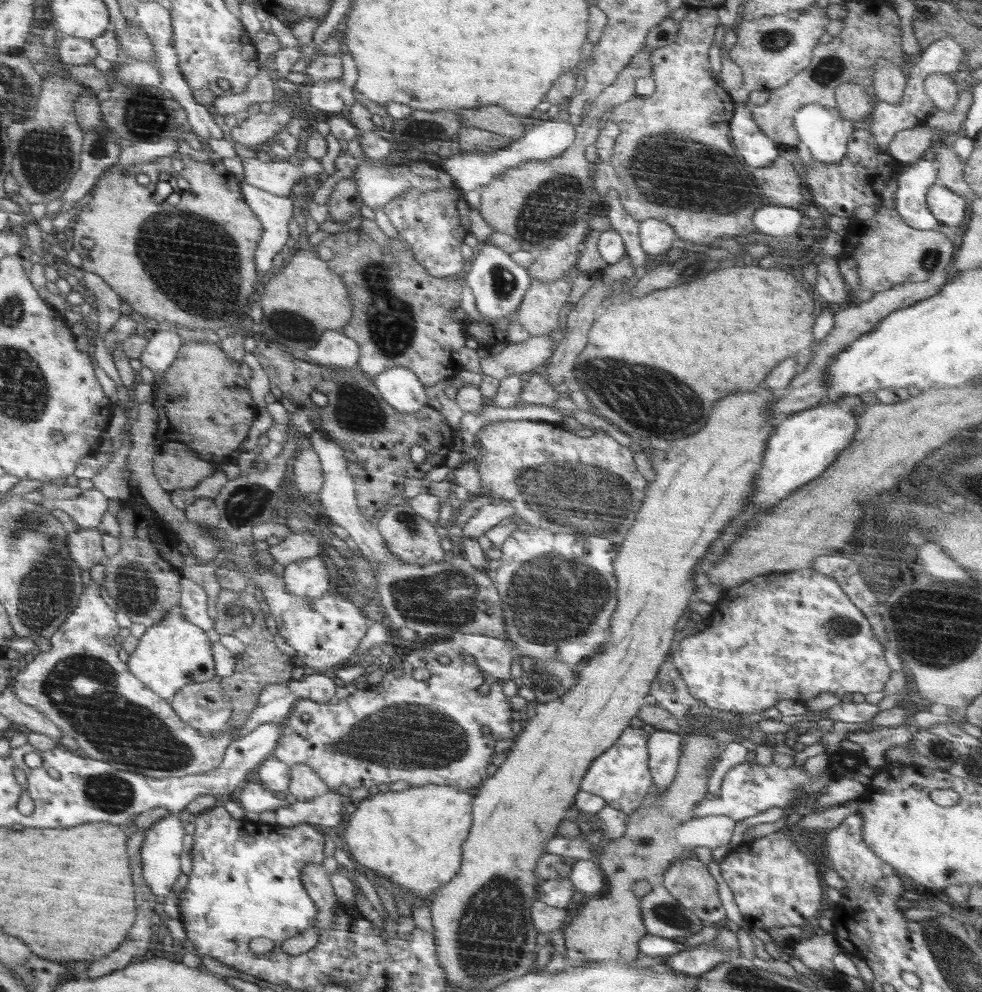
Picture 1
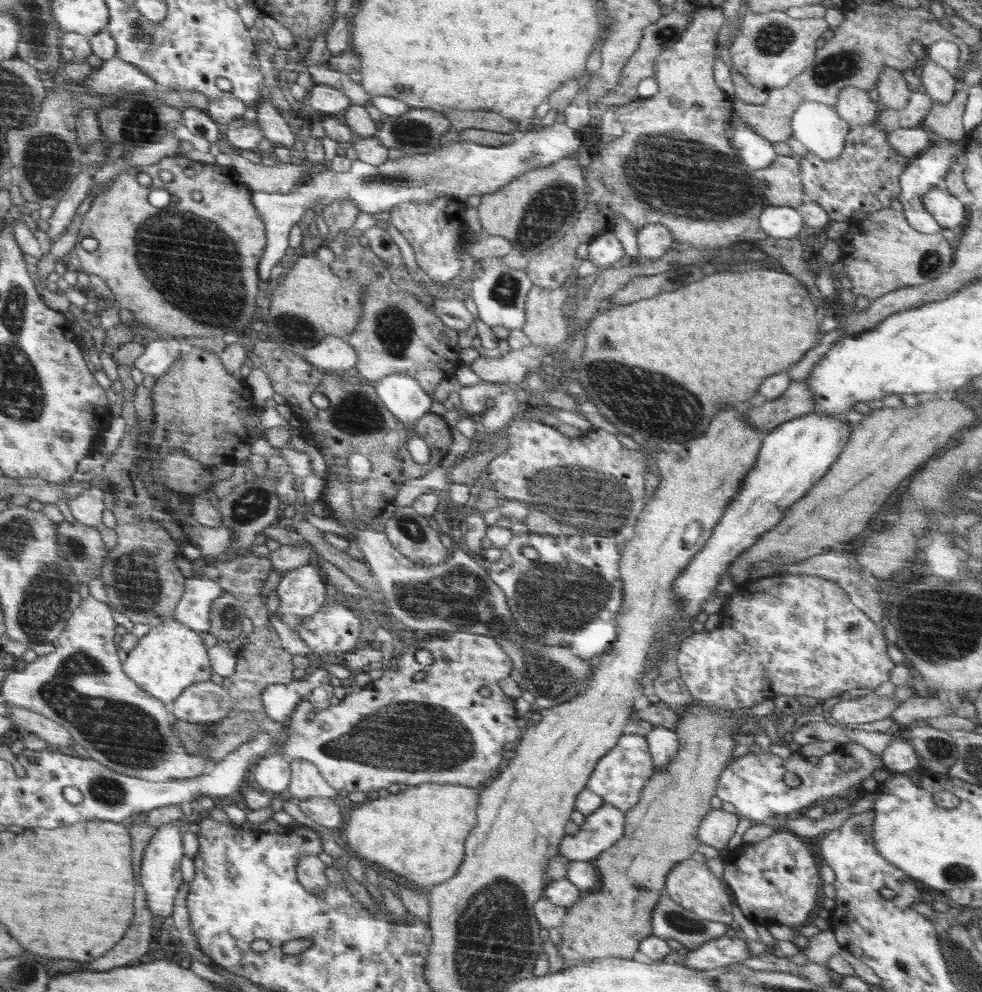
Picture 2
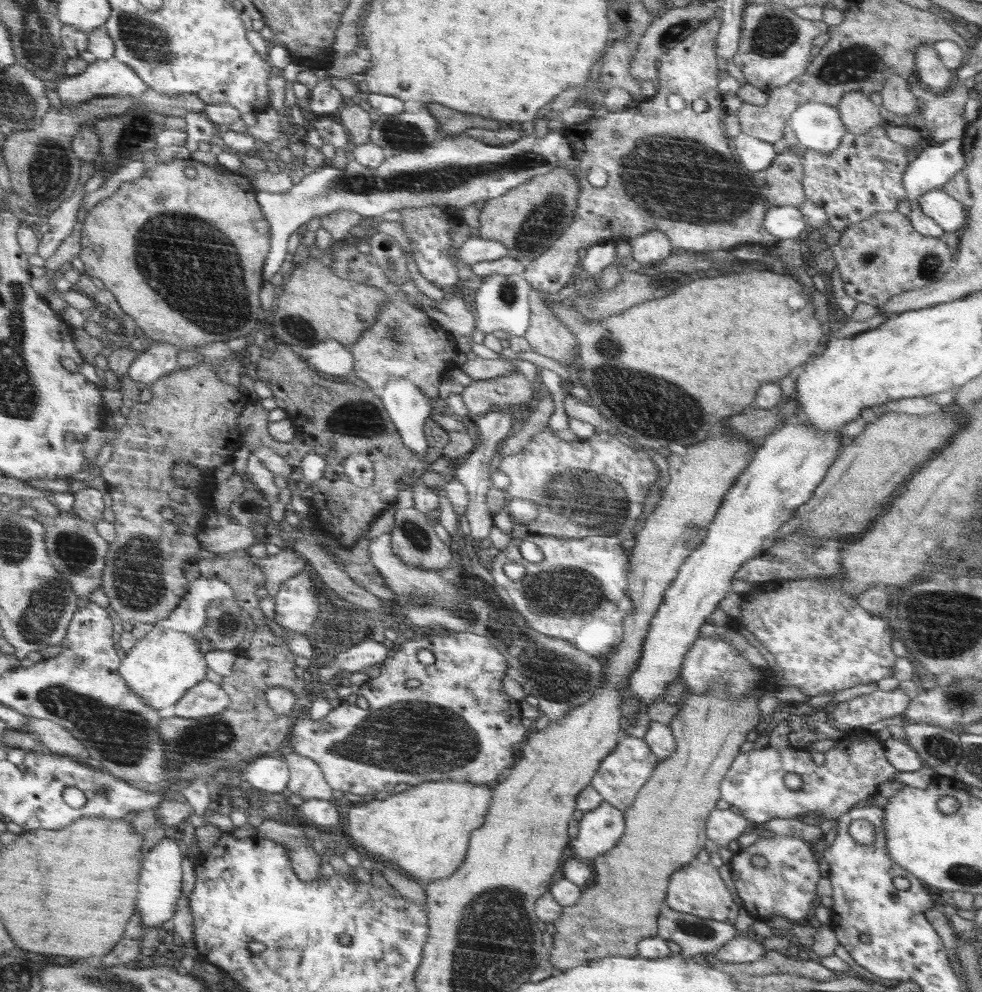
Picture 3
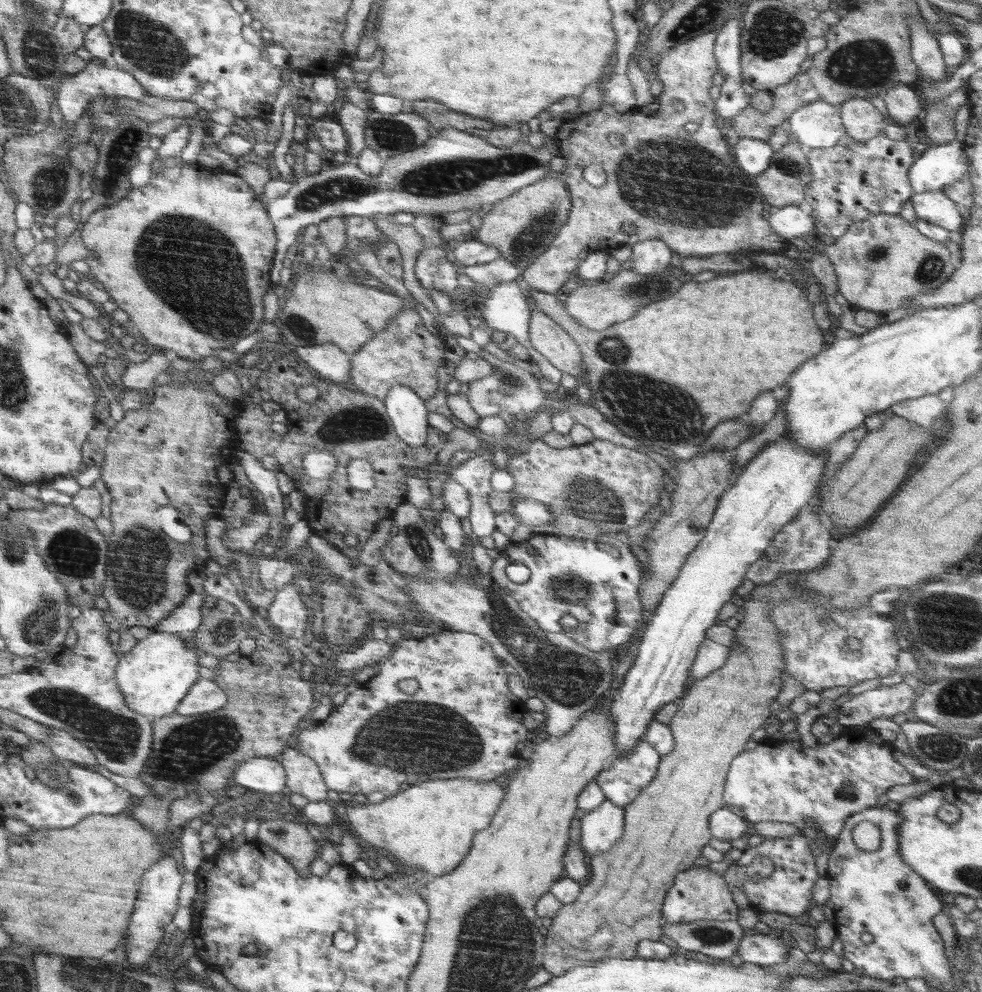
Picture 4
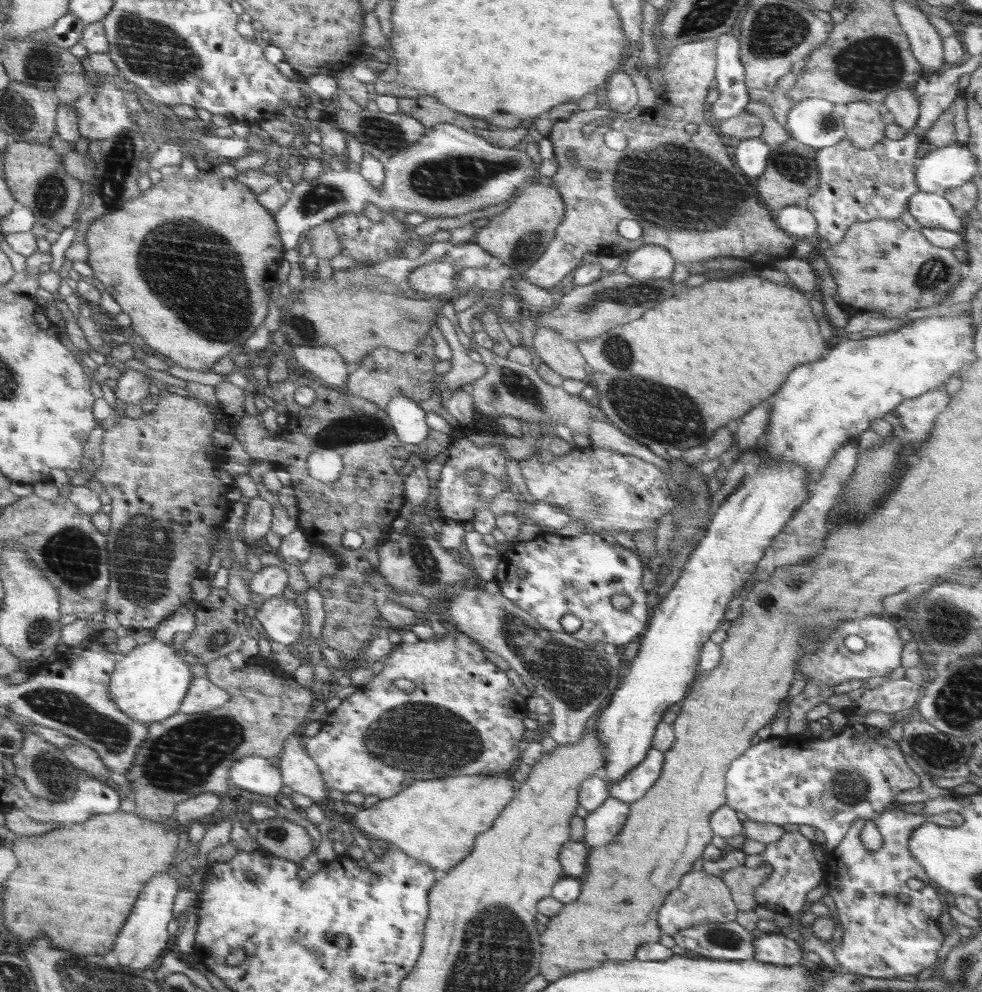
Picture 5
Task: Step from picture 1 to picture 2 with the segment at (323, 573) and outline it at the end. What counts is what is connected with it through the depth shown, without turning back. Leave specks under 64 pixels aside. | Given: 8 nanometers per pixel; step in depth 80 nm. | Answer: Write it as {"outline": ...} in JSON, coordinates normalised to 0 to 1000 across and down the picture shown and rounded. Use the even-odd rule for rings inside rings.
{"outline":[[[319,566],[294,575],[287,581],[280,595],[285,606],[280,619],[295,632],[304,631],[311,627],[311,623],[317,623],[323,619],[329,612],[330,603],[334,603],[332,589],[328,587],[328,581],[326,581],[326,573]]]}

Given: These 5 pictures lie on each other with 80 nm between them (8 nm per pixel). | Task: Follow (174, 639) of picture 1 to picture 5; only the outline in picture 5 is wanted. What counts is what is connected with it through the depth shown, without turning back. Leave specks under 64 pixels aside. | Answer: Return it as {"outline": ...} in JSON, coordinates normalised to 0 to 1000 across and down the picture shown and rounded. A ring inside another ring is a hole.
{"outline":[[[158,643],[124,660],[123,667],[118,667],[117,673],[113,685],[116,708],[134,727],[145,729],[149,735],[156,729],[180,721],[185,706],[190,702],[189,696],[197,690],[196,679],[191,675],[191,669],[185,667],[185,661],[177,657],[170,647]]]}

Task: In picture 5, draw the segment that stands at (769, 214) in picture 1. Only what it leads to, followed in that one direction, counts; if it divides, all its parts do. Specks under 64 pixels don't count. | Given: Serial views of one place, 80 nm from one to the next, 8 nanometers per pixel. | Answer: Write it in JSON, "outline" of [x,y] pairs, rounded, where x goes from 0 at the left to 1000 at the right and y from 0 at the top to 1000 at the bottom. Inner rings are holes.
{"outline":[[[819,206],[796,210],[792,216],[787,217],[789,226],[801,237],[831,243],[831,222]]]}

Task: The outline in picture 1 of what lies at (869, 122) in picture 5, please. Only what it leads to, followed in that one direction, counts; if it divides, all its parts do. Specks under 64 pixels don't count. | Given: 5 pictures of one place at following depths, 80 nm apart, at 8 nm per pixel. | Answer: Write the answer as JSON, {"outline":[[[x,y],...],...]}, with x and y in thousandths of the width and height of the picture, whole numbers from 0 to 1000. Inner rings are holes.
{"outline":[[[860,83],[850,91],[850,108],[862,121],[884,121],[890,108],[890,101],[882,94],[881,88],[870,83]]]}

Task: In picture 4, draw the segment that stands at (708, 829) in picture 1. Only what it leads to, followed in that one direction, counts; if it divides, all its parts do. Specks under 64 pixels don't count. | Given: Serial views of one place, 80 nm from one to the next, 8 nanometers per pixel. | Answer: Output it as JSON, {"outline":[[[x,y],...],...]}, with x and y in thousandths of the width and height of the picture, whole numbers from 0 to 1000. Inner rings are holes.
{"outline":[[[735,814],[722,823],[722,837],[725,845],[745,848],[761,841],[762,828]]]}

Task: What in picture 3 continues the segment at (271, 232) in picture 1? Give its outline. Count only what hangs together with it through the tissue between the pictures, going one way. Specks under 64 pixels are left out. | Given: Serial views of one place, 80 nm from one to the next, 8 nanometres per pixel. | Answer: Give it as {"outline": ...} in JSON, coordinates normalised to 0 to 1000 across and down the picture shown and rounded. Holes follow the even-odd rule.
{"outline":[[[569,129],[546,139],[540,131],[538,137],[515,146],[500,146],[470,135],[456,136],[446,138],[430,151],[394,159],[385,169],[375,169],[363,162],[342,169],[334,163],[326,170],[314,172],[305,184],[291,194],[262,193],[263,207],[277,231],[277,249],[267,270],[270,282],[276,283],[285,273],[295,236],[320,220],[328,221],[344,212],[358,212],[370,220],[387,219],[398,212],[415,210],[464,212],[509,199],[545,177],[558,175],[570,161],[582,158],[582,142],[576,141],[574,135]]]}

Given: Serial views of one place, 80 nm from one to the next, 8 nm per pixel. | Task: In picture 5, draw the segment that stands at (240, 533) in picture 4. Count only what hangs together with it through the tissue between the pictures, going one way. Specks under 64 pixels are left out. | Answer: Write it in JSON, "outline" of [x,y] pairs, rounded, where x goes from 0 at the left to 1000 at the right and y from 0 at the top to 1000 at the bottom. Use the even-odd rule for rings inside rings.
{"outline":[[[265,500],[251,505],[251,517],[244,524],[248,528],[248,540],[253,548],[259,548],[261,544],[271,540],[276,533],[278,525],[277,509],[267,504]]]}

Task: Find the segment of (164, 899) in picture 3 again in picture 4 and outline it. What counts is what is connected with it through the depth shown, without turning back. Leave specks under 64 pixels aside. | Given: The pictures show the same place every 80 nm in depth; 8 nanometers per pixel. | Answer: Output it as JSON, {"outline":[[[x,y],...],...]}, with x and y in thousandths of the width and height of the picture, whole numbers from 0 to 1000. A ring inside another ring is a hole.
{"outline":[[[169,864],[165,871],[157,871],[153,879],[149,879],[149,887],[145,887],[145,899],[141,899],[141,915],[136,915],[136,927],[132,927],[132,940],[128,940],[129,974],[146,972],[157,962],[157,956],[163,954],[165,944],[161,940],[167,940],[167,933],[173,931],[176,923],[181,918],[181,897],[185,891],[185,883],[181,881],[177,864]]]}

